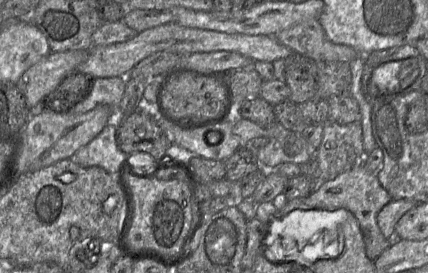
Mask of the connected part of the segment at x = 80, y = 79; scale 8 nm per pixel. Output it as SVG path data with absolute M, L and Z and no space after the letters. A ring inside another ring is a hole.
M75 71L66 76L58 87L44 98L41 108L66 113L88 95L92 83L92 77Z

